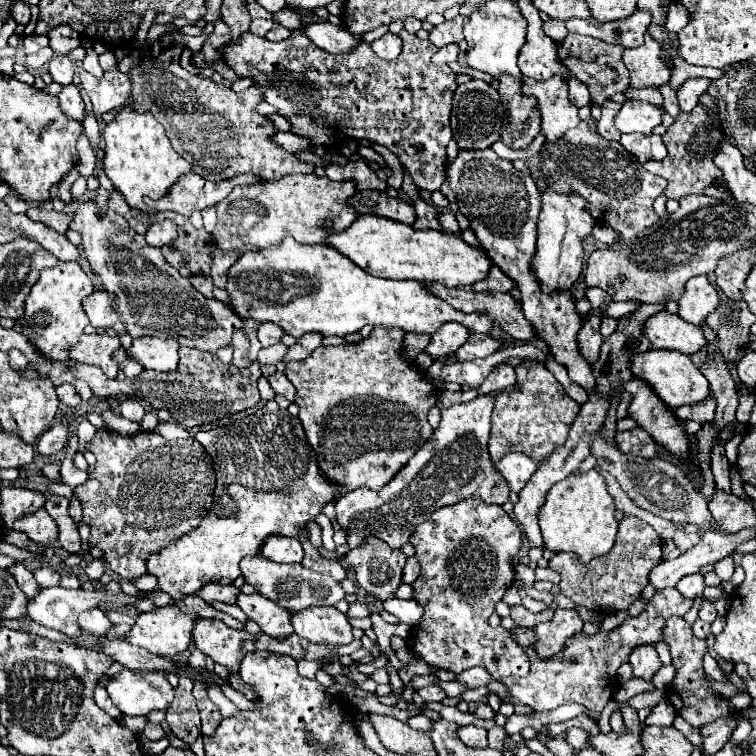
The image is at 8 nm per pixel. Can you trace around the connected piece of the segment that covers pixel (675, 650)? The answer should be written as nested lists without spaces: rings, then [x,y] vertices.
[[[672,616],[670,620],[666,620],[666,628],[662,628],[662,636],[670,648],[672,666],[676,668],[674,680],[668,690],[668,700],[670,700],[672,708],[676,710],[676,714],[682,716],[690,726],[696,726],[696,728],[700,728],[716,718],[728,718],[730,714],[734,714],[728,708],[726,698],[720,698],[718,694],[714,694],[712,686],[704,680],[702,656],[706,654],[706,640],[692,636],[690,624],[684,622],[684,618],[680,618],[680,616]]]

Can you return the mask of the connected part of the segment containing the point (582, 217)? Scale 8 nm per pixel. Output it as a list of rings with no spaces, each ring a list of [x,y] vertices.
[[[546,188],[542,192],[542,212],[538,216],[538,242],[536,242],[536,254],[532,260],[532,272],[546,294],[572,290],[574,282],[582,274],[584,266],[584,250],[582,240],[592,232],[596,220],[590,218],[590,214],[584,210],[586,200],[582,200],[576,194],[556,194],[554,190]]]

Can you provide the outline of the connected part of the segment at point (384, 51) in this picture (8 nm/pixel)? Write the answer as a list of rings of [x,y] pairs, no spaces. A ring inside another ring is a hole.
[[[388,32],[388,34],[384,34],[382,38],[374,40],[370,46],[372,46],[372,50],[374,50],[380,58],[392,60],[392,58],[396,58],[396,56],[400,54],[400,50],[402,50],[402,40],[400,40],[400,36]]]

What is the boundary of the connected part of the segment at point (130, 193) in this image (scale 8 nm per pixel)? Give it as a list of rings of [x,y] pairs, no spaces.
[[[122,108],[116,114],[116,120],[106,126],[104,130],[104,142],[106,142],[106,158],[104,158],[104,172],[112,180],[114,188],[126,198],[128,206],[132,210],[138,210],[142,214],[156,214],[154,208],[148,208],[144,204],[144,196],[158,200],[166,196],[168,188],[174,186],[174,182],[192,172],[190,162],[186,162],[170,144],[164,126],[154,120],[152,114],[144,112],[138,114],[132,108]]]

